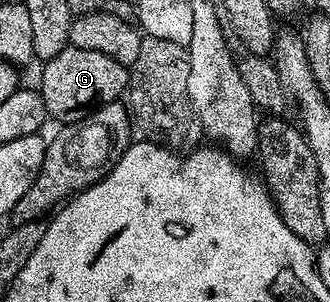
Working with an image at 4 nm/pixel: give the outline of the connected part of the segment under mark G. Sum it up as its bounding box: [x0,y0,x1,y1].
[39,47,129,122]

